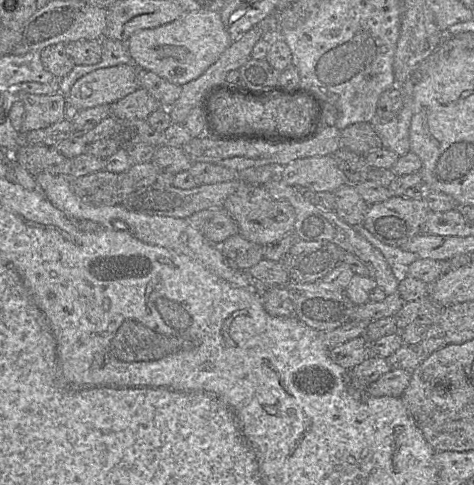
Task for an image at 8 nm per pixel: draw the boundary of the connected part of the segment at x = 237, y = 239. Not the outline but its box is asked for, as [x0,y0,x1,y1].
[219,233,264,271]

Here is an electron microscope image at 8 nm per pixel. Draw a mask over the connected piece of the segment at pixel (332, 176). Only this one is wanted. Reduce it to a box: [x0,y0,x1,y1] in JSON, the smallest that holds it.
[280,155,347,192]

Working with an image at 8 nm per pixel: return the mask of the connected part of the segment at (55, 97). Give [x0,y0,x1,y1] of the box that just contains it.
[18,92,69,135]

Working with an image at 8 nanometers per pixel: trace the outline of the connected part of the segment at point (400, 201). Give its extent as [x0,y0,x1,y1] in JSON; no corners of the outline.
[363,196,429,247]

